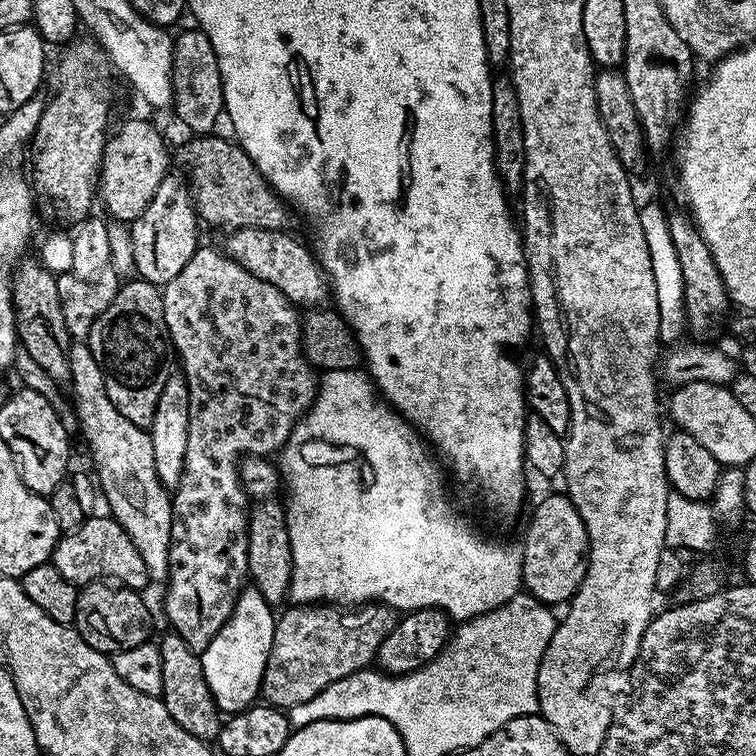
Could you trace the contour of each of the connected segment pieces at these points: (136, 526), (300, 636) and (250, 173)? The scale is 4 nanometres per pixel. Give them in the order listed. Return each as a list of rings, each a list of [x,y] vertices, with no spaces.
[[[73,343],[70,370],[70,385],[76,395],[80,422],[96,462],[98,488],[112,507],[110,515],[138,546],[149,577],[153,581],[167,581],[172,549],[172,496],[156,473],[152,437],[145,429],[134,426],[134,422],[130,422],[130,418],[122,415],[114,402],[110,402],[104,381],[105,371],[87,343]]]
[[[321,602],[311,605],[309,603],[299,606],[291,606],[292,608],[285,607],[283,611],[277,615],[276,629],[274,630],[274,646],[270,646],[270,658],[266,662],[266,674],[260,683],[260,696],[263,697],[267,703],[271,704],[274,708],[281,710],[289,710],[294,706],[298,706],[302,702],[310,702],[312,696],[316,696],[322,690],[326,690],[326,686],[330,686],[330,682],[338,682],[342,678],[346,678],[355,672],[361,672],[364,668],[369,667],[375,661],[378,654],[378,646],[382,646],[382,642],[386,638],[386,634],[390,634],[390,630],[394,630],[398,616],[393,609],[389,608],[387,604],[373,602],[371,604],[362,604],[353,607],[351,610],[345,610],[340,606],[329,606],[327,603]]]
[[[220,134],[192,138],[184,148],[184,160],[188,163],[192,203],[203,223],[205,220],[208,224],[218,224],[225,230],[262,227],[278,231],[288,228],[289,205],[268,185],[250,154],[246,154],[235,139],[223,140]]]

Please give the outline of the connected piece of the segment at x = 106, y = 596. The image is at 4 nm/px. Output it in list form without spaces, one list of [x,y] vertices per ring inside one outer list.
[[[93,582],[79,589],[78,610],[74,625],[80,637],[94,650],[115,654],[134,646],[149,643],[152,632],[152,612],[139,591],[112,582]]]

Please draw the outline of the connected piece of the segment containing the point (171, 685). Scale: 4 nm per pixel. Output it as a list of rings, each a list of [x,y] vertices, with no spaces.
[[[165,632],[158,643],[162,654],[162,699],[166,710],[170,710],[170,718],[174,718],[186,734],[194,734],[194,738],[205,742],[219,741],[222,713],[214,702],[206,674],[202,674],[200,653],[195,652],[176,632]]]

